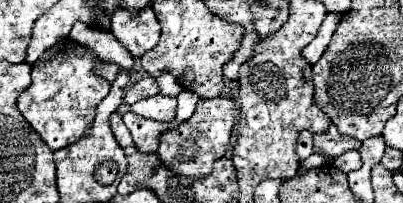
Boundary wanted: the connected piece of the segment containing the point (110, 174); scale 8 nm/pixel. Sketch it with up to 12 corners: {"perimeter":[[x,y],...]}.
{"perimeter":[[105,162],[95,170],[101,184],[111,184],[117,174],[117,166]]}

